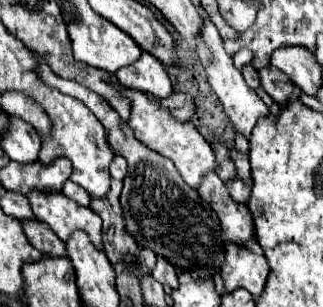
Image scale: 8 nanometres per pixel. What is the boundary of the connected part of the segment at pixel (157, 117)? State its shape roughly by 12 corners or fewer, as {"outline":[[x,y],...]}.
{"outline":[[128,90],[134,136],[170,158],[196,190],[216,170],[214,152],[190,122]]}

